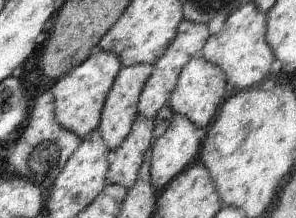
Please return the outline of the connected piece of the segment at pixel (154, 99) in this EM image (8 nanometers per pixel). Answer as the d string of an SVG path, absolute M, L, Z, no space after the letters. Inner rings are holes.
M185 19L179 24L178 36L171 42L165 55L154 65L155 71L151 74L150 80L147 81L146 88L140 97L138 115L141 118L154 120L159 115L159 111L168 105L172 93L178 87L178 81L182 75L182 71L191 60L201 54L202 49L206 47L207 40L210 37L207 24L196 24Z

